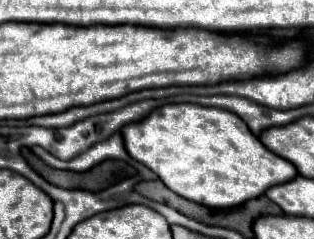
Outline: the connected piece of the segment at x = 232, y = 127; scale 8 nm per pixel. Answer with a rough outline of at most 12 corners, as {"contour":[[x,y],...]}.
{"contour":[[171,103],[121,129],[173,193],[239,207],[297,177],[235,113]]}

